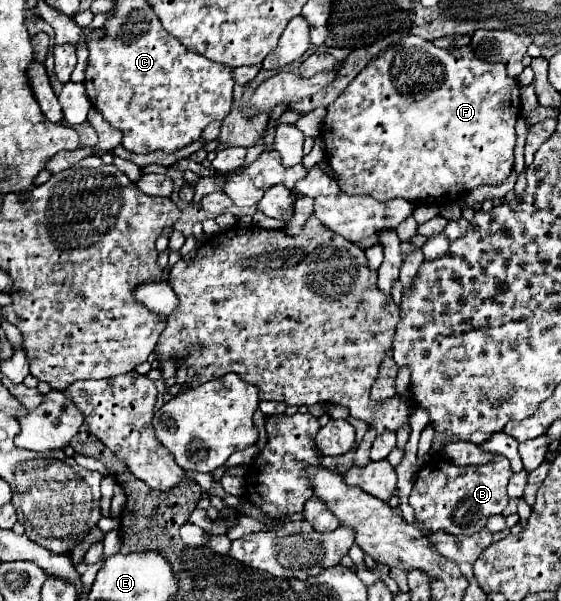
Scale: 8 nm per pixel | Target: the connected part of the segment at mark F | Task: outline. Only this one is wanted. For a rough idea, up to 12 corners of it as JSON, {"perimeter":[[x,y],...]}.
{"perimeter":[[405,34],[327,108],[343,192],[513,172],[519,82]]}

